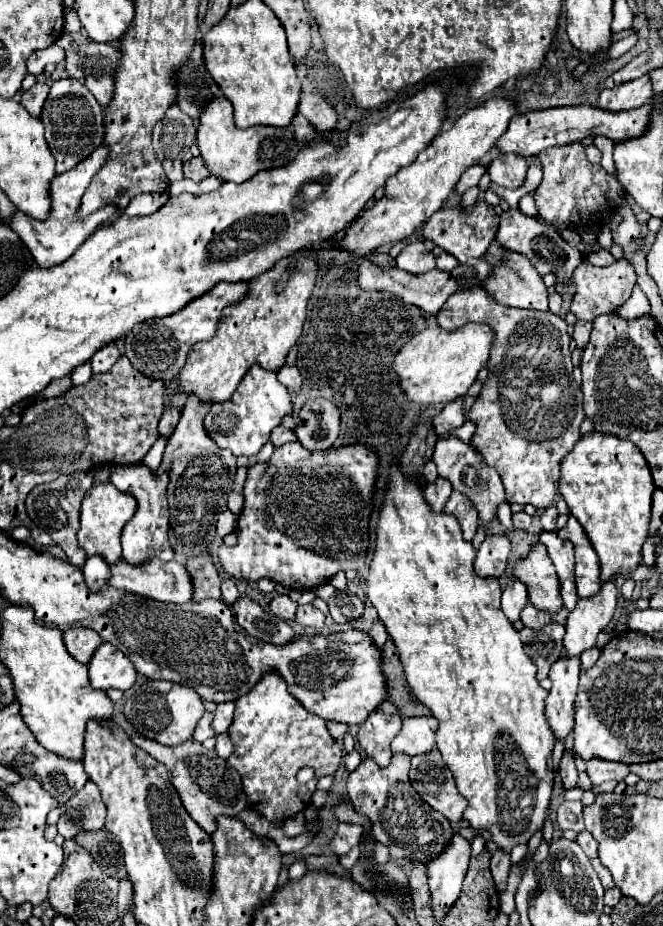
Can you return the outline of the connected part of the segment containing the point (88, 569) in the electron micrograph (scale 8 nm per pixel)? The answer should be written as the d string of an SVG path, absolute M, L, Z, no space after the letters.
M88 556L84 566L82 566L82 574L84 574L84 580L86 580L88 588L96 592L110 578L110 566L102 558L98 558L98 556L94 556L94 558Z

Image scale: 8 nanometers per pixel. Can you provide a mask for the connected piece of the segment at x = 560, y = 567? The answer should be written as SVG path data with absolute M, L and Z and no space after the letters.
M540 532L540 542L546 546L558 578L560 578L560 592L562 592L562 600L564 606L568 610L574 610L578 594L576 594L576 586L574 586L574 548L572 542L566 542L562 538L558 538L558 532Z

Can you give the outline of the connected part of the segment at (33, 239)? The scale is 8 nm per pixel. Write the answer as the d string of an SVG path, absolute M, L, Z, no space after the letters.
M98 146L94 150L94 154L90 154L90 158L84 158L82 162L78 162L78 166L74 166L74 170L68 170L66 174L58 174L54 178L54 182L50 182L50 220L48 222L34 222L34 218L26 218L26 214L22 214L22 210L18 210L18 208L16 208L14 216L8 220L8 224L28 246L28 250L32 252L32 256L40 268L52 268L52 266L68 260L76 252L76 248L116 212L114 206L106 206L106 208L94 212L92 216L76 218L80 198L82 198L84 190L88 188L92 176L106 162L106 156L108 156L106 146Z

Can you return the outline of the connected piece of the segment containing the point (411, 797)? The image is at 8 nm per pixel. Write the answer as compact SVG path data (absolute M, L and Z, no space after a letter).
M394 754L392 762L386 768L380 768L372 758L364 758L360 762L360 766L350 772L348 776L348 798L350 804L364 816L370 818L372 822L372 836L378 838L378 842L386 844L390 848L390 856L392 858L408 858L408 860L418 860L422 862L424 858L432 858L438 856L448 844L448 840L452 838L454 830L450 828L450 822L436 810L418 810L418 792L412 788L410 778L408 778L408 770L410 770L410 756L406 754Z

